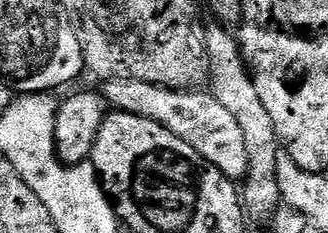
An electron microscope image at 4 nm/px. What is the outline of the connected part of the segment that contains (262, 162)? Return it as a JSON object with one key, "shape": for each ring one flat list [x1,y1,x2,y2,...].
{"shape":[[216,23,211,26,208,34,208,52,212,55,212,80,211,88,214,90,214,96,223,107,230,111,234,118,238,119,238,124,242,127,242,133,246,135,246,145,248,154,250,155,250,163,248,164,248,175,242,185,243,204,250,210,253,217,268,217,280,205,280,197,282,198,282,169,280,173,280,153,282,157,282,142,276,133,274,119,270,117,270,111,266,111,266,103,262,103,262,95,258,93,256,82,252,79,252,74,246,64,245,55,241,46,238,44,237,38,232,37,225,26]]}

